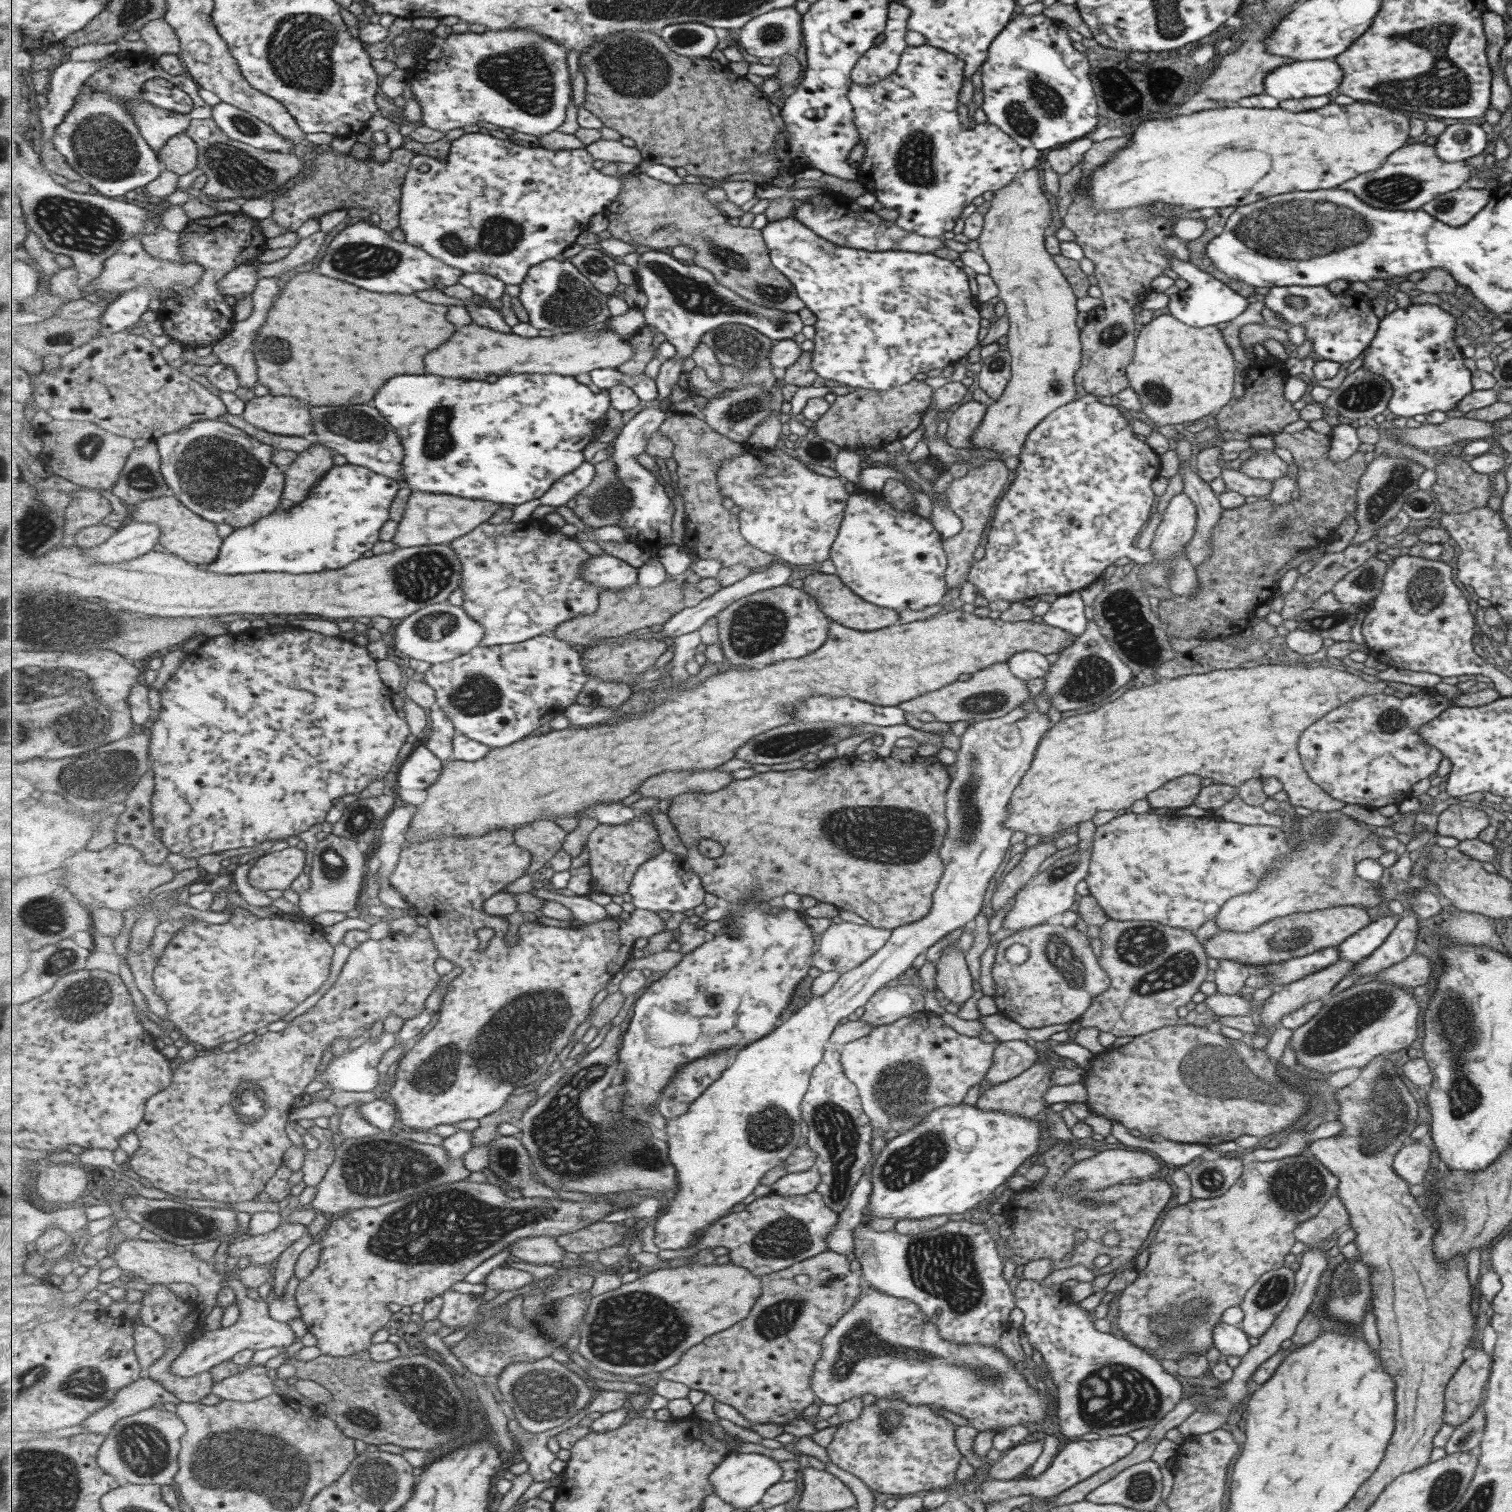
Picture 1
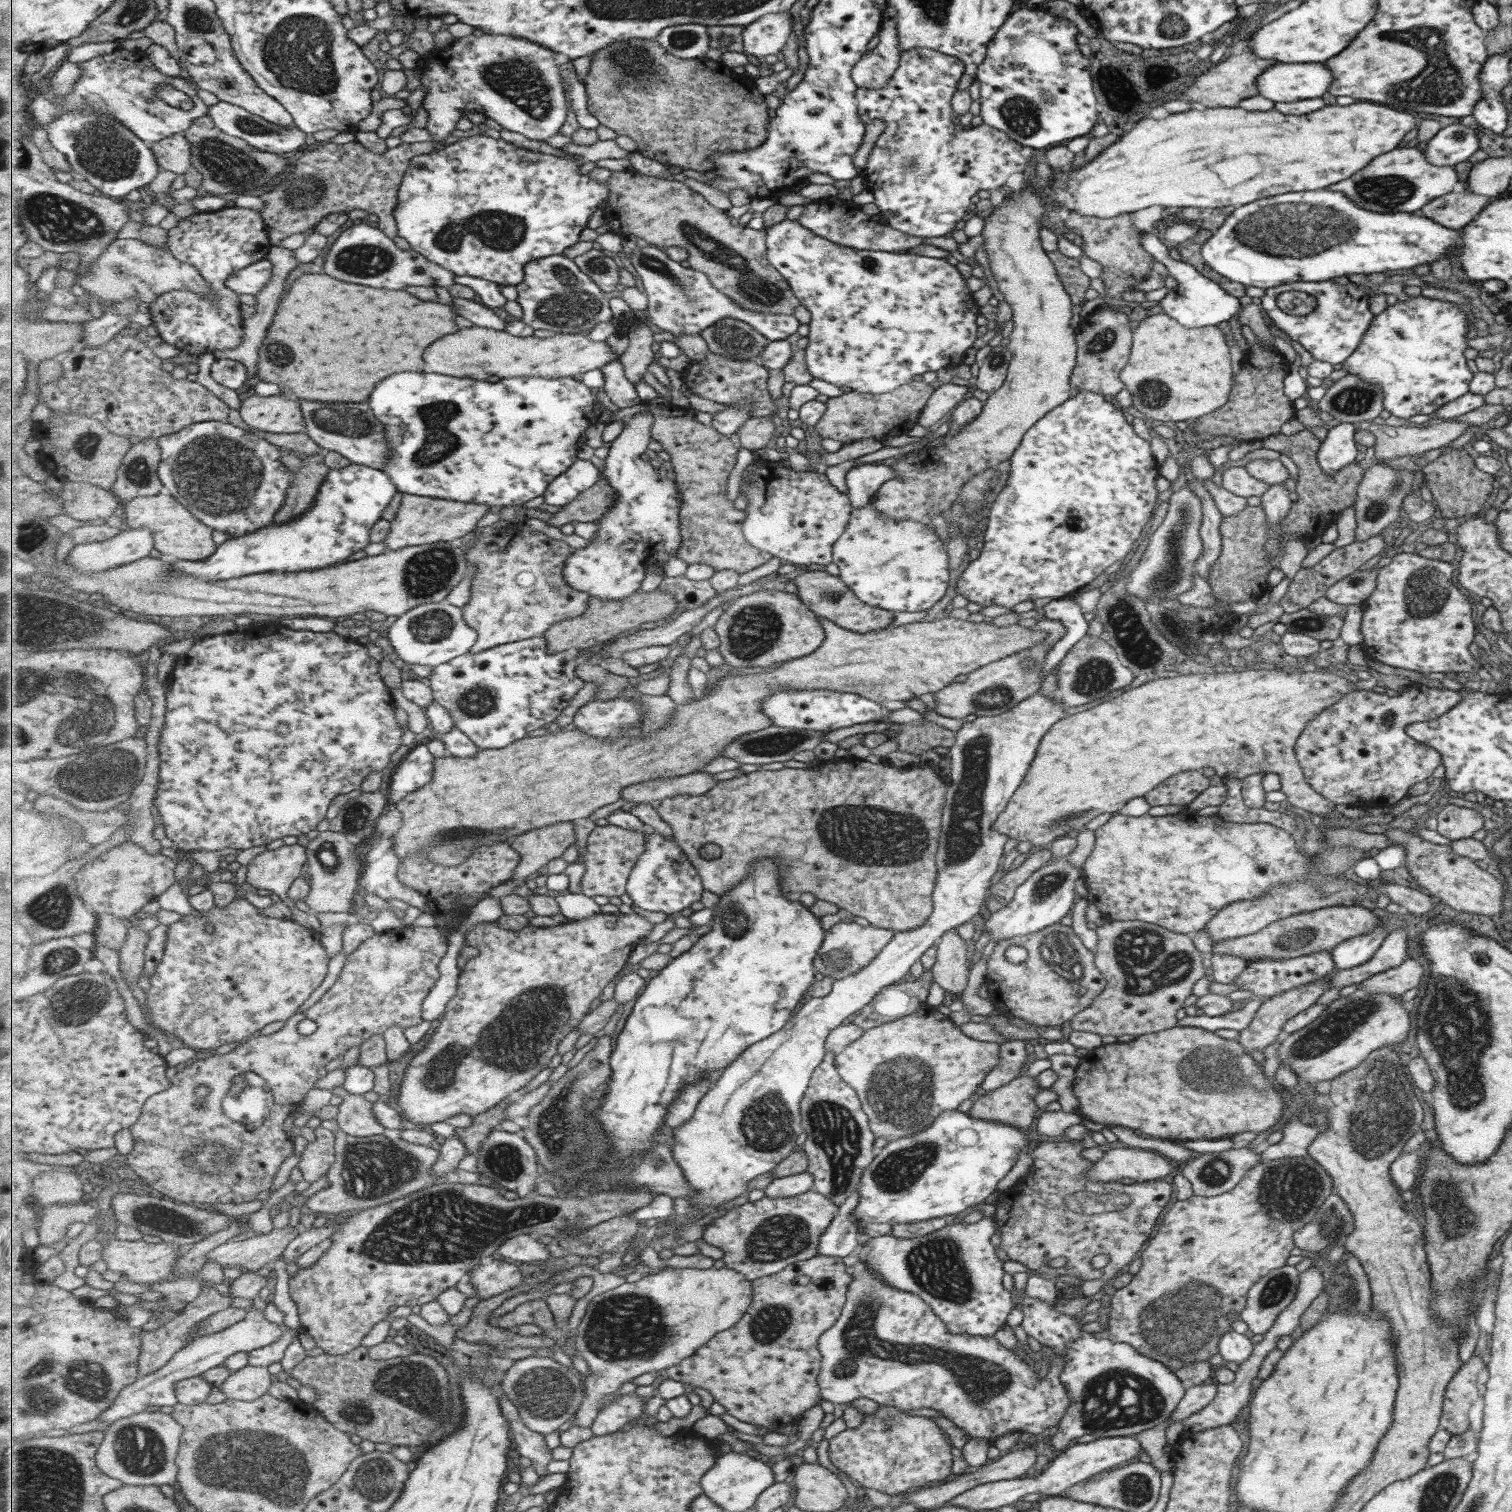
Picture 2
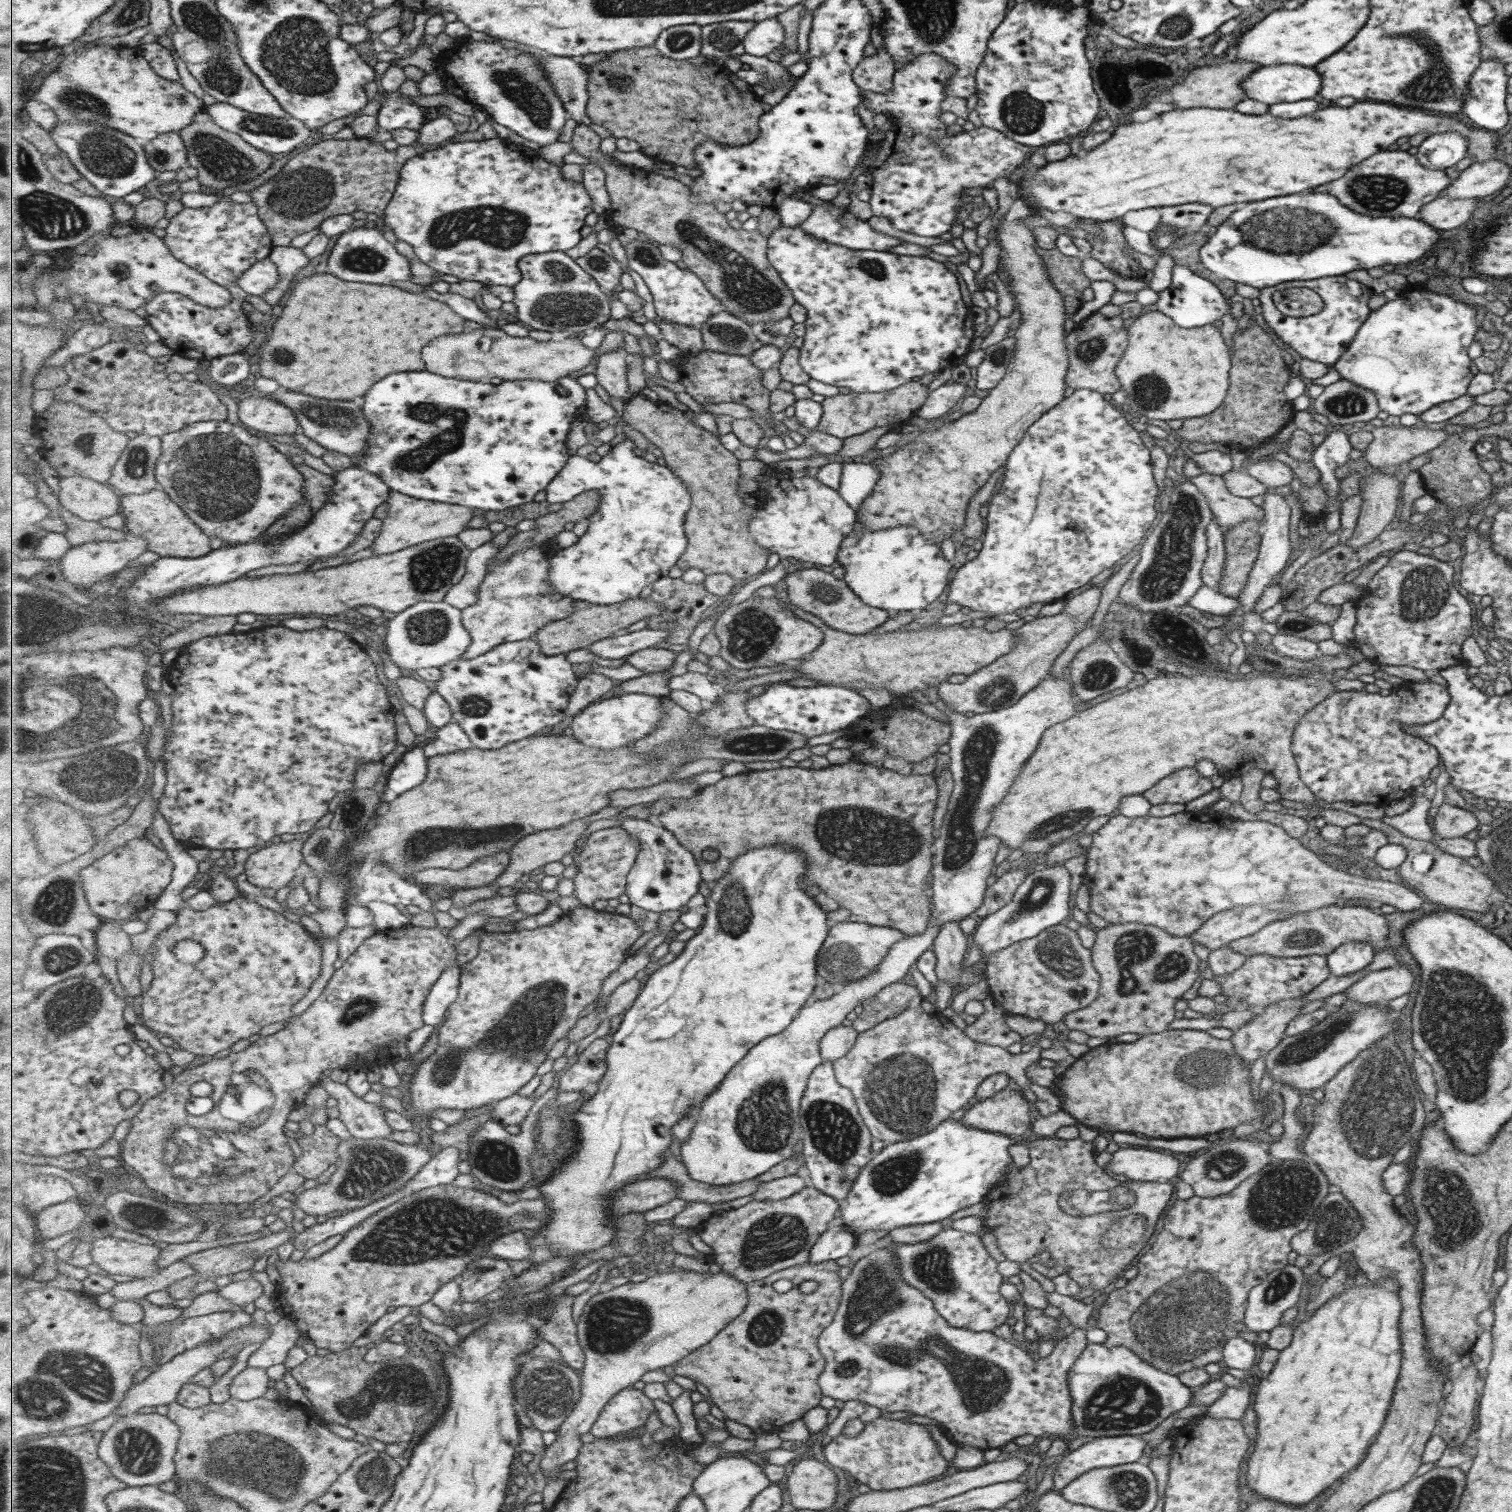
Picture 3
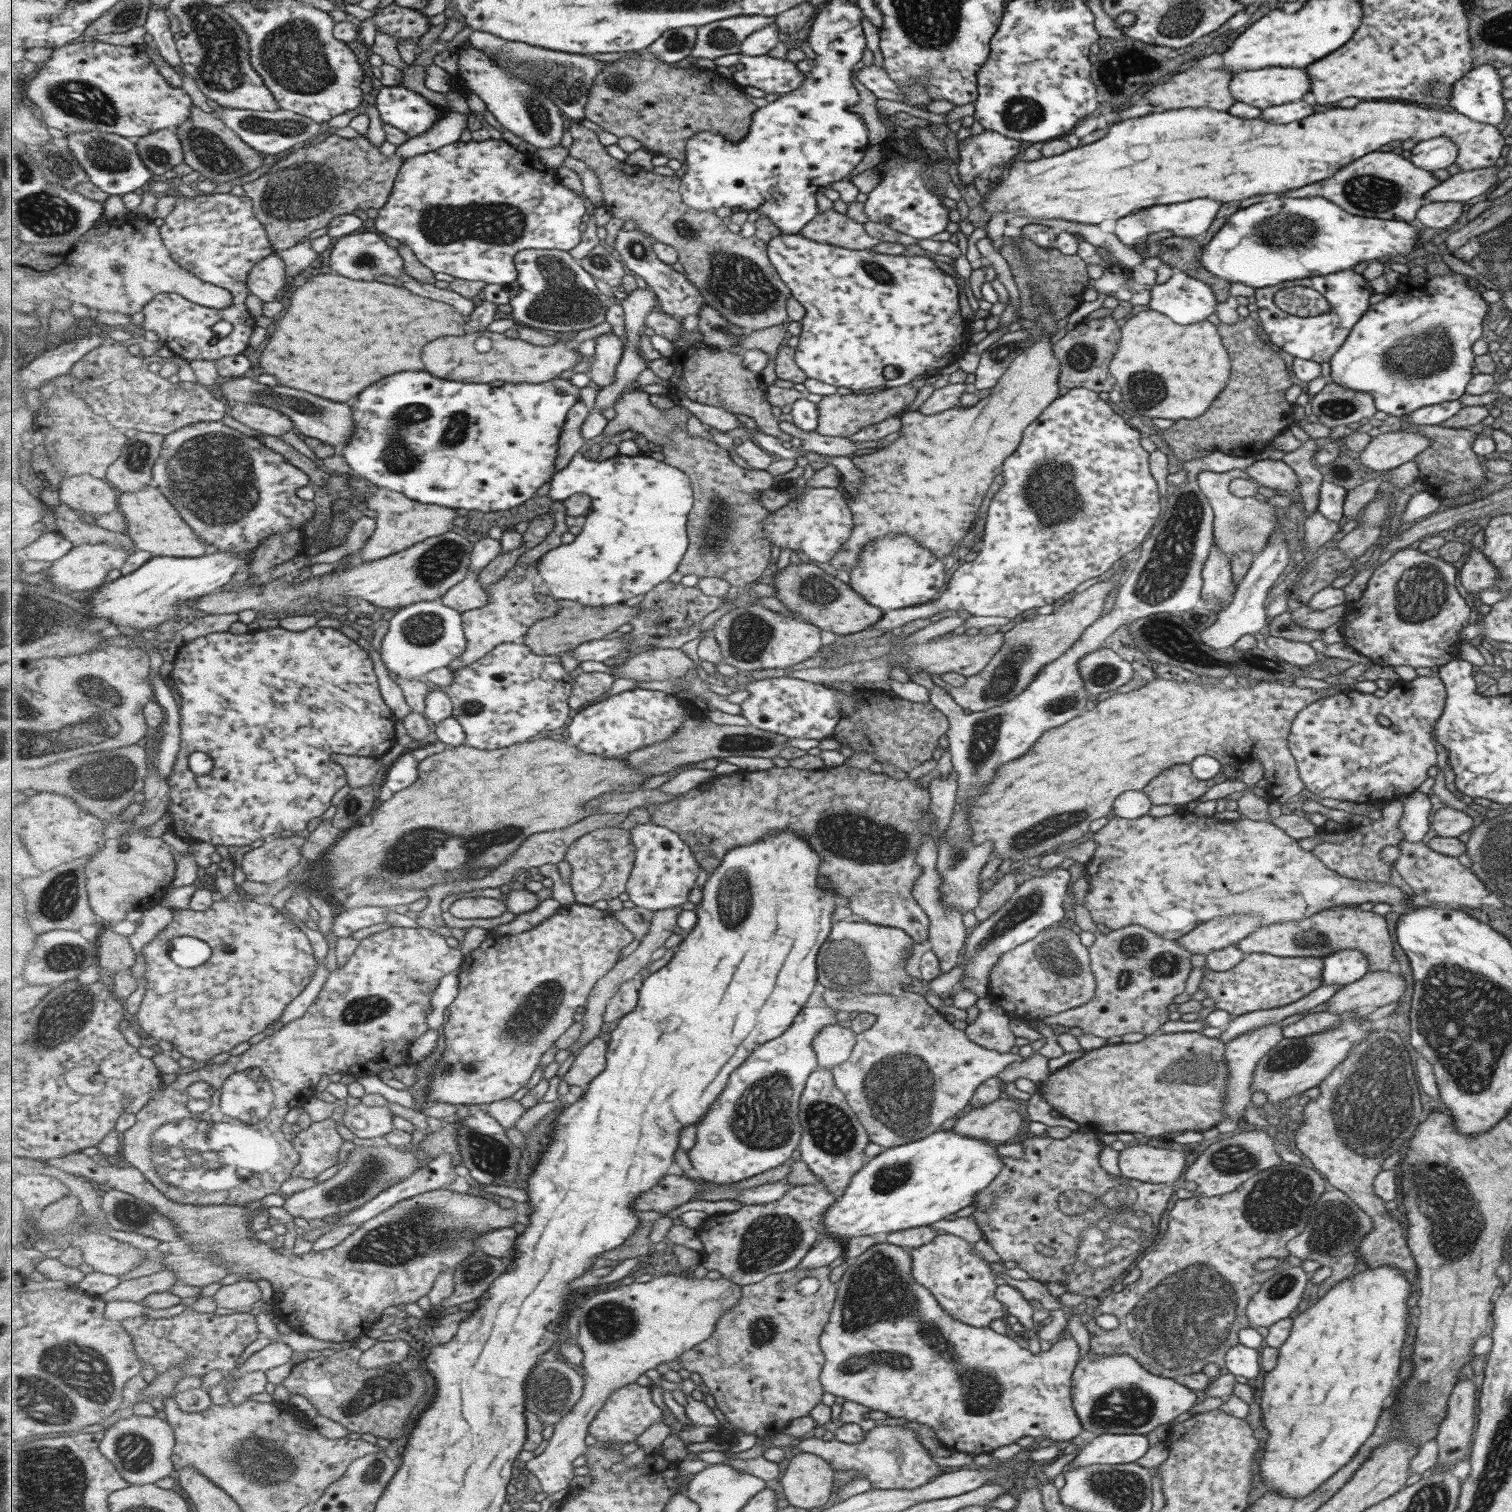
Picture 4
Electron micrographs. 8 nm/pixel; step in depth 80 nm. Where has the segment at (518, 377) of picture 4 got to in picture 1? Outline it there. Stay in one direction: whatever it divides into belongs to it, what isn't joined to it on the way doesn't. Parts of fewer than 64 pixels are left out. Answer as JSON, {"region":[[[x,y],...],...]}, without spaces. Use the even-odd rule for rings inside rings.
{"region":[[[471,323],[459,326],[449,344],[437,348],[427,356],[427,368],[437,376],[467,380],[485,380],[489,376],[498,378],[511,374],[553,374],[579,376],[604,368],[617,368],[631,360],[634,348],[632,337],[623,337],[609,329],[602,333],[586,331],[579,333],[553,334],[550,337],[527,338],[518,334],[505,334]]]}

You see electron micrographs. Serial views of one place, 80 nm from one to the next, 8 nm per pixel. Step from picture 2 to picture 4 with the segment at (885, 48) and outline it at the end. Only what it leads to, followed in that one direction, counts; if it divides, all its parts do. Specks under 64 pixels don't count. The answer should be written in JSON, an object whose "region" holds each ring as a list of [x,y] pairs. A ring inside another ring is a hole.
{"region":[[[875,65],[863,66],[861,70],[852,72],[853,81],[856,84],[861,84],[869,92],[874,94],[879,100],[895,100],[895,102],[904,102],[906,96],[899,90],[885,73],[885,69],[877,68]]]}

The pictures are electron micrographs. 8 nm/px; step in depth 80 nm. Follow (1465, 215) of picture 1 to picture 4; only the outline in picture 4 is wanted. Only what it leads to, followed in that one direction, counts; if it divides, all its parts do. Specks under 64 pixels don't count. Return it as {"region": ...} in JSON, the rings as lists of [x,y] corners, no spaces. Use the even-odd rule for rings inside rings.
{"region":[[[1429,202],[1416,212],[1415,222],[1427,228],[1446,228],[1457,221],[1464,202]]]}

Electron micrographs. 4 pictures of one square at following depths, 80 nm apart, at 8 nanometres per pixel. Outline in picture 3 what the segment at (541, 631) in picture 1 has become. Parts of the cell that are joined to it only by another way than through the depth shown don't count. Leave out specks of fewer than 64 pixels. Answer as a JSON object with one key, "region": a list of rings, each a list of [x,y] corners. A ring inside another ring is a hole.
{"region":[[[542,543],[513,553],[505,563],[501,563],[499,556],[491,559],[478,601],[462,610],[464,626],[473,634],[472,646],[464,658],[477,658],[500,644],[533,639],[541,628],[573,616],[579,600],[557,592],[550,582],[555,554]]]}

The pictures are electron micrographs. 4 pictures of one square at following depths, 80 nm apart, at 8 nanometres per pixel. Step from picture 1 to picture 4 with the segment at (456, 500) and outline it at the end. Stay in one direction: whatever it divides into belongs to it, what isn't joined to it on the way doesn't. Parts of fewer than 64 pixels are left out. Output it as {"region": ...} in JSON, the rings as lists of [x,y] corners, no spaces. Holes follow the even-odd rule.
{"region":[[[382,487],[375,489],[373,498],[369,500],[369,509],[377,512],[377,528],[374,536],[369,538],[367,546],[358,555],[357,561],[363,563],[385,559],[389,556],[404,552],[407,548],[412,548],[415,544],[431,539],[433,536],[441,536],[441,534],[452,532],[453,528],[455,528],[453,522],[455,522],[456,517],[459,517],[459,514],[455,512],[457,508],[447,508],[437,504],[423,504],[417,500],[412,500],[401,492]]]}

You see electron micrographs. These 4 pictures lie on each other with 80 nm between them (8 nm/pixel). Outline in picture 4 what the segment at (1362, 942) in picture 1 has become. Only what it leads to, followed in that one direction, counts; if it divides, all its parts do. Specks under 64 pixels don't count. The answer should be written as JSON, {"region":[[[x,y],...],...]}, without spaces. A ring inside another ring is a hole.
{"region":[[[1339,950],[1322,958],[1321,985],[1345,987],[1369,972],[1369,964],[1362,952]]]}

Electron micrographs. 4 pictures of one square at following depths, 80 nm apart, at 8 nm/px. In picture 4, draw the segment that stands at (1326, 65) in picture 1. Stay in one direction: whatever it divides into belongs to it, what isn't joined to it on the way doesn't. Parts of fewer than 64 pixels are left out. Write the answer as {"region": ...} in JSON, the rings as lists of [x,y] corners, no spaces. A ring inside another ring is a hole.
{"region":[[[1268,67],[1251,71],[1238,71],[1229,82],[1229,93],[1237,102],[1244,102],[1263,110],[1269,106],[1277,106],[1303,99],[1309,92],[1309,77],[1303,69]]]}

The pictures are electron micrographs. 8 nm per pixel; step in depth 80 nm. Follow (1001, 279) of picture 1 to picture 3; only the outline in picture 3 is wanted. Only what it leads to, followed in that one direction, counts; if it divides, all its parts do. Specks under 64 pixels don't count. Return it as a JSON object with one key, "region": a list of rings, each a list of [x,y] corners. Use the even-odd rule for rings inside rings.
{"region":[[[1002,218],[1001,225],[996,230],[997,244],[1001,248],[998,266],[1003,267],[1011,280],[1005,284],[1003,282],[1003,285],[1011,298],[1015,296],[1014,301],[1020,312],[1018,320],[1021,321],[1013,334],[1013,356],[1009,359],[1003,378],[988,390],[987,396],[981,399],[980,404],[972,412],[956,414],[951,418],[937,417],[931,420],[913,415],[908,420],[908,424],[919,430],[917,436],[909,440],[907,444],[895,448],[888,456],[869,460],[868,464],[876,468],[879,478],[855,511],[856,520],[861,521],[861,525],[867,531],[912,525],[921,536],[925,537],[925,540],[931,540],[933,545],[940,546],[943,538],[950,537],[955,531],[962,529],[969,500],[987,482],[989,475],[1003,466],[1005,459],[1020,441],[1025,429],[1065,397],[1064,391],[1067,386],[1064,383],[1064,376],[1067,372],[1067,357],[1063,322],[1065,322],[1066,314],[1061,295],[1055,291],[1053,282],[1047,278],[1043,263],[1035,252],[1036,242],[1030,226],[1025,226],[1022,220],[1023,218],[1006,221]]]}

